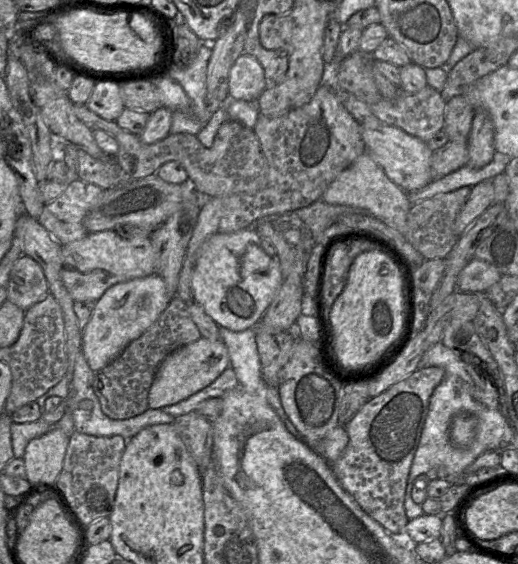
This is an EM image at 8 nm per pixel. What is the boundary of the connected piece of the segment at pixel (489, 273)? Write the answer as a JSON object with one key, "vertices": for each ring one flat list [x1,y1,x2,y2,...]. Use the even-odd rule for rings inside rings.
{"vertices":[[472,258,459,274,457,290,485,293,500,277,500,272,493,265,486,261]]}

